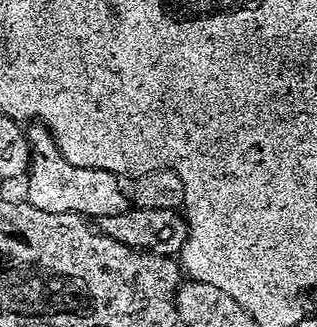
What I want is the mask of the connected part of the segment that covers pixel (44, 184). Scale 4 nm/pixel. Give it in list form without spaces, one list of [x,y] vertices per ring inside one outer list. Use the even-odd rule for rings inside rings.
[[[29,126],[26,134],[28,152],[32,154],[26,176],[26,201],[34,205],[34,209],[42,209],[46,213],[78,213],[92,221],[99,221],[102,217],[114,217],[116,211],[128,210],[130,195],[125,188],[124,191],[120,188],[121,180],[117,176],[106,169],[70,165],[70,161],[62,157],[60,146],[54,141],[52,132],[45,127]]]

